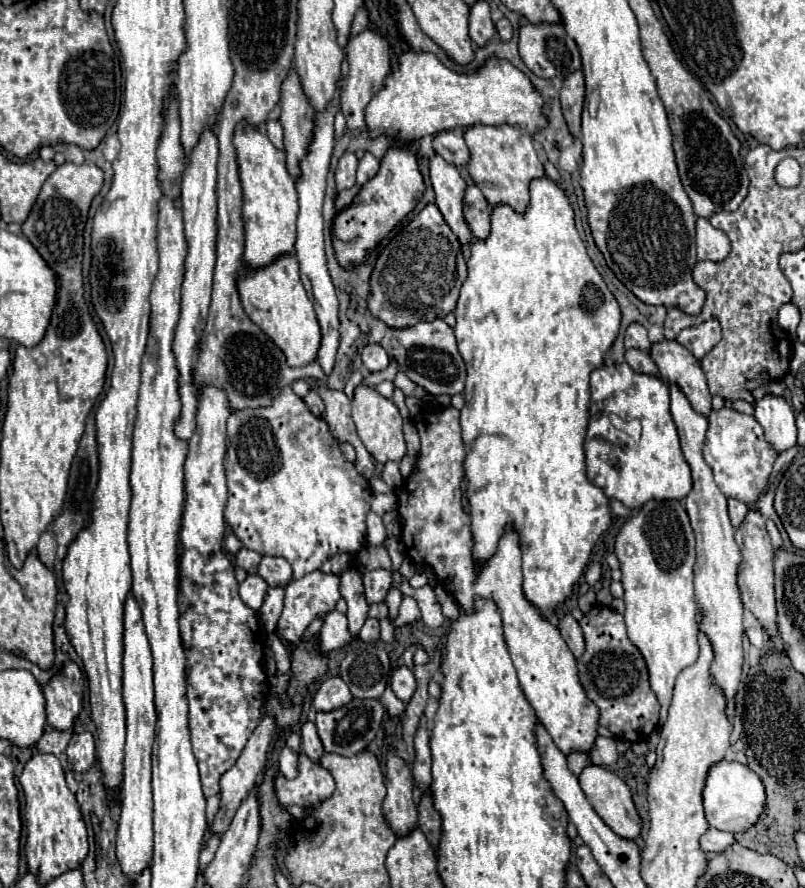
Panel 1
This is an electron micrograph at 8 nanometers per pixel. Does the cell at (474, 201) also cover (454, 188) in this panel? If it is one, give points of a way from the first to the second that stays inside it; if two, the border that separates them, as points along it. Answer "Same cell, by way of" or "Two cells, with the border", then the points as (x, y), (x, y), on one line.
Two cells, with the border (468, 186), (465, 189), (463, 199), (463, 215), (474, 238)

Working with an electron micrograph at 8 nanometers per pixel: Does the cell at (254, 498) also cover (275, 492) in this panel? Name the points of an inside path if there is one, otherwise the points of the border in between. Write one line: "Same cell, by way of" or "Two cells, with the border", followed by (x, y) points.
Same cell, by way of (264, 500)

